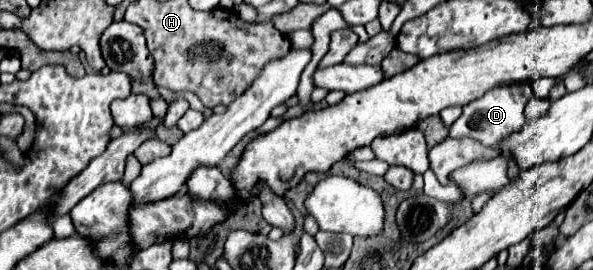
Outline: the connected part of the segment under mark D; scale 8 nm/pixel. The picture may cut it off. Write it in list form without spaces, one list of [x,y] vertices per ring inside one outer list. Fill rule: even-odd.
[[[511,84],[511,86],[493,88],[479,100],[463,106],[463,114],[459,116],[459,120],[451,124],[449,136],[451,138],[467,136],[481,142],[483,146],[497,146],[499,140],[507,138],[511,132],[519,132],[519,128],[525,124],[523,108],[529,98],[533,98],[533,90],[529,84]]]

